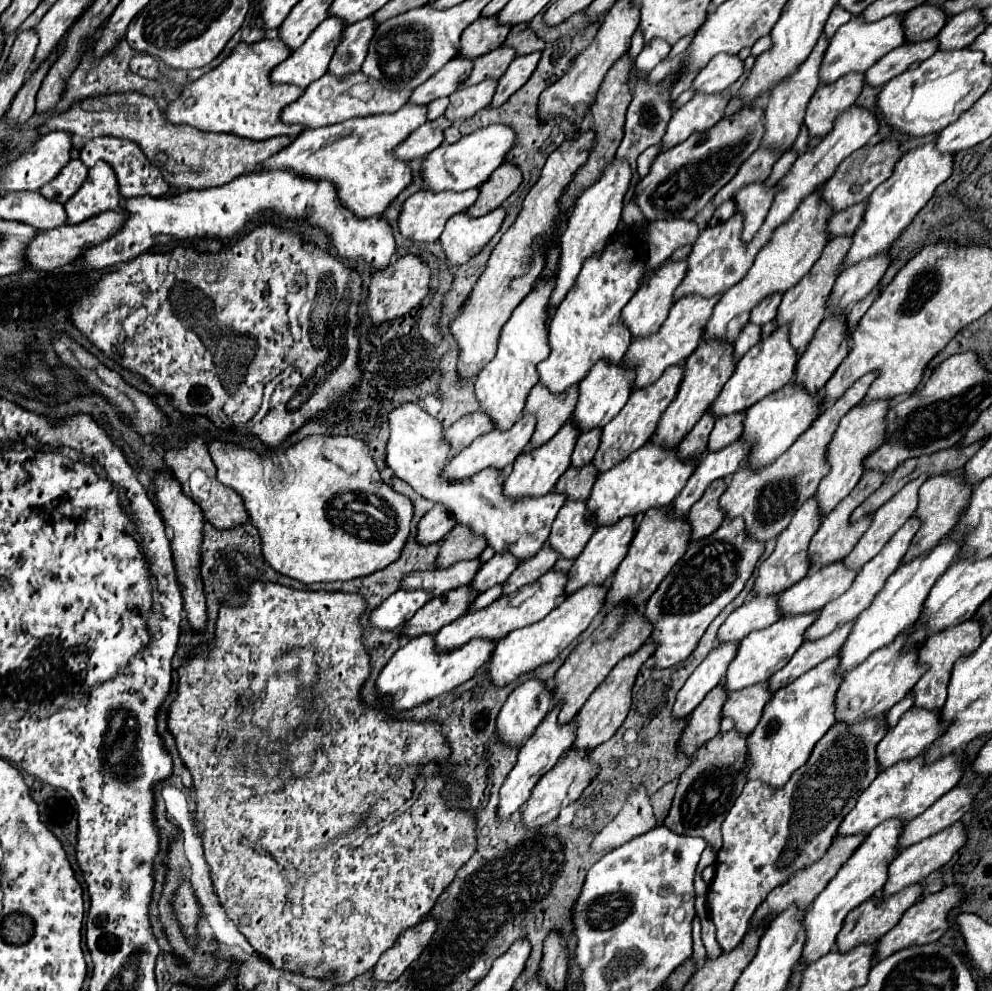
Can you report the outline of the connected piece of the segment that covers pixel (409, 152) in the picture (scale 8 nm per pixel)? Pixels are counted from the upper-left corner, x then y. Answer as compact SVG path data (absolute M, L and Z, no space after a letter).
M440 117L432 123L424 123L420 125L414 133L410 133L396 149L394 155L400 157L402 161L412 161L418 157L428 155L430 151L434 151L436 147L440 147L444 143L444 129L452 125L446 117Z

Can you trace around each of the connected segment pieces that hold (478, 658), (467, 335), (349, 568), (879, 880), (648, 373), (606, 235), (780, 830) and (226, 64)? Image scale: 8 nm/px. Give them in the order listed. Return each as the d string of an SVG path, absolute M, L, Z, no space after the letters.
M422 635L422 637L410 639L406 645L402 645L392 655L392 659L380 671L380 675L376 679L376 695L380 699L392 697L392 707L396 711L414 709L446 691L452 691L454 687L462 685L464 681L468 681L480 667L484 667L488 663L494 647L496 647L496 643L476 639L456 651L438 653L434 649L434 635Z
M584 131L578 137L572 137L560 145L558 151L550 155L546 161L542 175L538 183L530 189L530 193L524 199L522 211L518 213L512 227L502 235L500 243L494 247L484 273L478 277L474 289L470 291L470 297L466 297L466 305L460 307L458 315L450 323L452 337L458 345L458 379L468 381L474 379L480 369L490 363L490 359L496 353L496 343L500 337L500 329L510 319L512 311L520 305L520 301L532 291L536 277L542 273L544 259L540 253L532 253L530 245L534 237L550 235L554 231L554 219L560 215L558 199L564 191L564 187L570 183L570 177L576 173L580 165L588 159L588 151L592 149L594 133Z
M310 435L290 445L279 466L270 457L246 449L240 443L210 437L206 439L206 447L218 469L218 481L242 495L248 519L260 531L264 559L278 573L302 583L348 581L372 575L398 559L410 533L414 509L408 497L392 491L380 479L372 453L364 441L348 435Z
M886 821L884 825L878 825L878 829L874 829L874 833L866 837L866 841L852 853L852 857L830 879L826 889L814 899L812 907L806 911L802 919L802 927L806 933L806 943L802 949L804 963L814 963L822 955L830 953L836 945L836 935L842 929L846 915L852 909L856 909L860 903L868 901L876 891L882 889L886 881L886 867L898 855L894 853L894 849L896 849L896 841L898 841L902 825L904 825L902 821Z
M684 297L682 301L678 301L670 307L668 319L664 321L664 325L660 327L658 333L646 337L646 339L634 339L632 341L632 345L628 347L628 351L624 355L622 365L636 373L636 379L632 385L634 389L642 389L642 387L650 385L652 381L658 381L660 375L668 367L672 367L676 363L680 365L682 361L686 361L694 353L694 349L700 343L702 329L706 325L706 321L710 319L716 301L718 301L718 297L710 297L710 299L706 299L706 297Z
M614 159L614 163L606 167L600 181L596 181L590 189L586 189L582 193L582 197L578 197L576 207L568 219L568 227L560 237L560 263L558 263L558 273L554 277L556 285L550 295L550 303L548 303L550 311L554 311L564 301L566 293L570 293L570 289L574 289L584 261L588 257L602 253L602 249L606 247L606 241L616 233L620 217L622 217L622 201L624 201L628 185L630 185L630 177L632 177L630 165L626 161Z
M884 715L876 719L868 719L864 723L836 723L828 729L828 733L816 743L810 759L802 769L798 769L784 789L772 791L768 785L760 781L748 781L744 785L742 795L732 805L728 817L722 823L724 845L716 855L716 875L708 887L708 905L710 917L716 925L716 941L722 951L732 951L742 941L748 921L754 915L754 909L766 899L766 895L778 885L786 883L794 873L820 861L830 849L836 829L846 817L846 813L856 805L860 791L866 789L878 775L876 765L876 745L886 735Z
M262 39L256 45L240 41L232 53L212 71L182 87L174 101L166 101L166 121L172 125L192 125L202 131L234 133L254 141L270 139L276 135L298 135L298 125L280 121L280 111L296 101L304 89L294 85L270 83L270 71L290 55L290 49L280 39Z

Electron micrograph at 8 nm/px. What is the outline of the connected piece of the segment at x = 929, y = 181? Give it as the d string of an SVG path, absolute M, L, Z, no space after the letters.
M934 143L918 145L910 149L894 167L892 177L888 177L882 185L874 189L874 193L866 201L866 211L860 227L852 235L852 247L846 253L842 269L856 265L868 257L876 257L892 247L892 243L900 237L900 233L912 223L916 213L928 203L934 189L944 183L952 173L952 155L942 155Z

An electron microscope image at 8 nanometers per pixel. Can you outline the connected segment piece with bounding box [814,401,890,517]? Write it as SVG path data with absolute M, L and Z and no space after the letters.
M874 401L870 405L864 407L854 407L850 409L850 413L846 413L840 419L840 425L836 429L836 433L832 435L832 441L826 449L826 463L830 465L830 471L826 477L822 477L818 489L816 489L816 503L818 503L818 511L820 517L826 517L844 497L850 495L850 491L856 487L860 475L862 475L862 459L872 453L874 449L878 449L878 445L882 445L884 441L884 417L888 411L890 401Z

